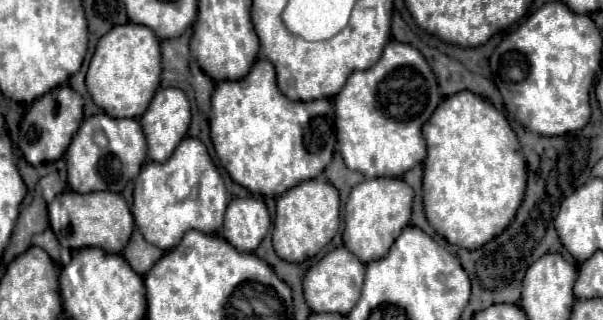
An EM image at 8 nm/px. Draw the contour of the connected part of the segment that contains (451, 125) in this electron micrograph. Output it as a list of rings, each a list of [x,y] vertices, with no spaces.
[[[461,91],[447,97],[423,127],[427,159],[423,207],[431,227],[451,245],[479,249],[513,221],[525,195],[527,165],[507,117],[483,97]]]

